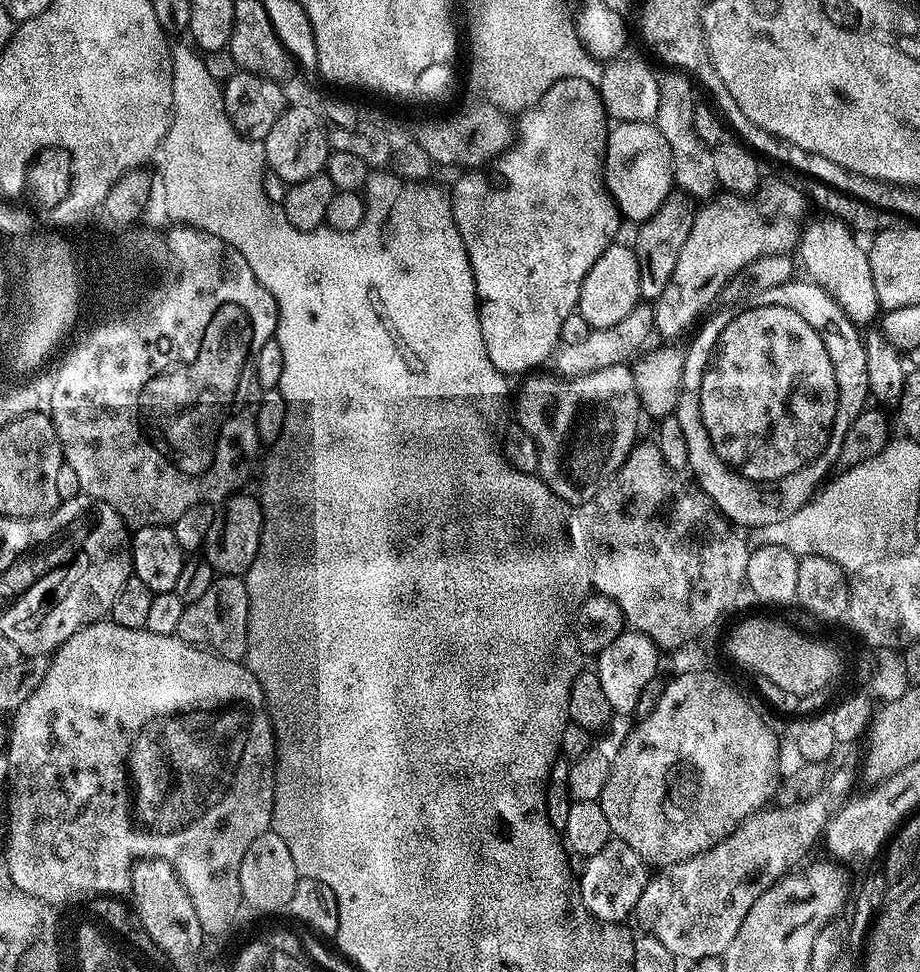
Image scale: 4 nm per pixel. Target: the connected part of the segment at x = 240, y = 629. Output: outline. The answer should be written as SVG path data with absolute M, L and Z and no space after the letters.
M217 575L198 602L185 604L176 635L195 648L205 648L227 660L243 661L248 655L248 591L238 576Z

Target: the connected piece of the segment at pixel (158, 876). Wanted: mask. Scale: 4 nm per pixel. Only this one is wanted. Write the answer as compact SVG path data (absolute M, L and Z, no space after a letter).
M141 861L132 869L131 903L134 912L140 916L142 926L150 938L166 954L175 952L192 952L196 944L200 944L202 928L196 928L198 914L194 914L194 906L180 885L172 868L163 861Z

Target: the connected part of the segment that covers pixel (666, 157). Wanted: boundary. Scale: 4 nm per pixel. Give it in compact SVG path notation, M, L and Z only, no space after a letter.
M616 122L611 125L608 134L608 144L604 147L604 184L608 187L608 195L612 197L621 217L625 221L649 220L666 202L666 198L674 191L672 178L672 151L666 138L662 138L662 130L658 130L652 122Z

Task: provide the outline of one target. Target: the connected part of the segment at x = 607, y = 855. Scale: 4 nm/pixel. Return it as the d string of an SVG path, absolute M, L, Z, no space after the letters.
M612 839L598 850L598 854L588 857L587 869L582 877L578 879L580 886L580 897L594 914L594 918L601 924L624 924L625 921L635 913L638 906L638 898L642 898L642 890L646 890L650 879L649 865L644 863L626 842Z

